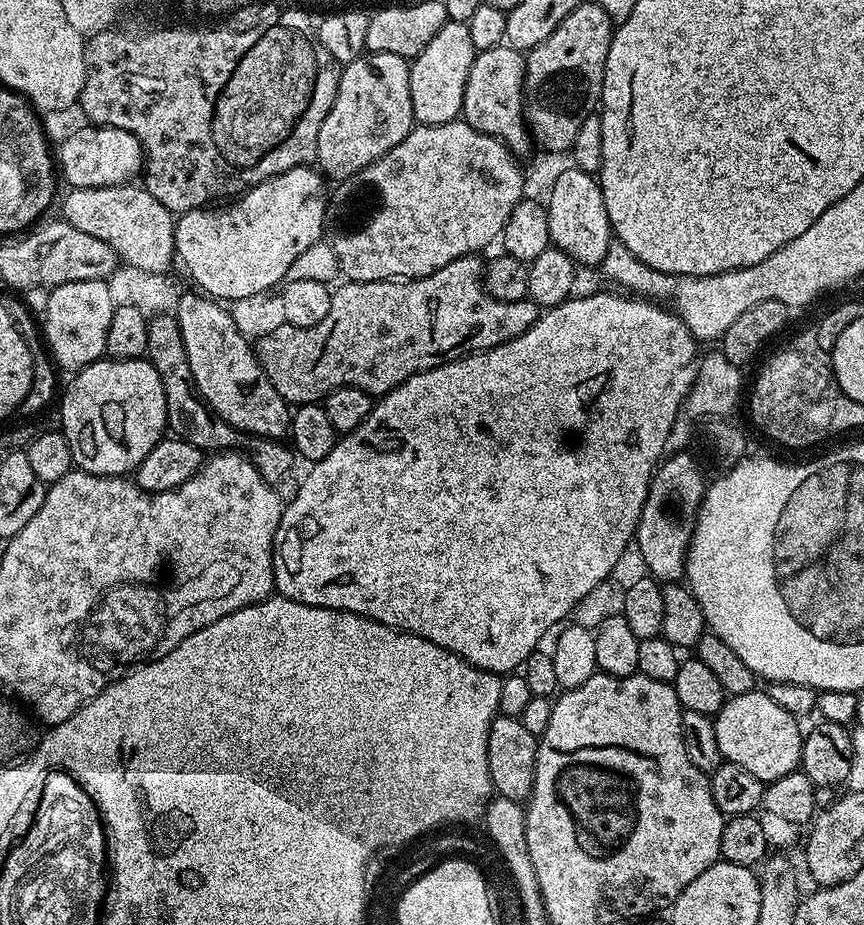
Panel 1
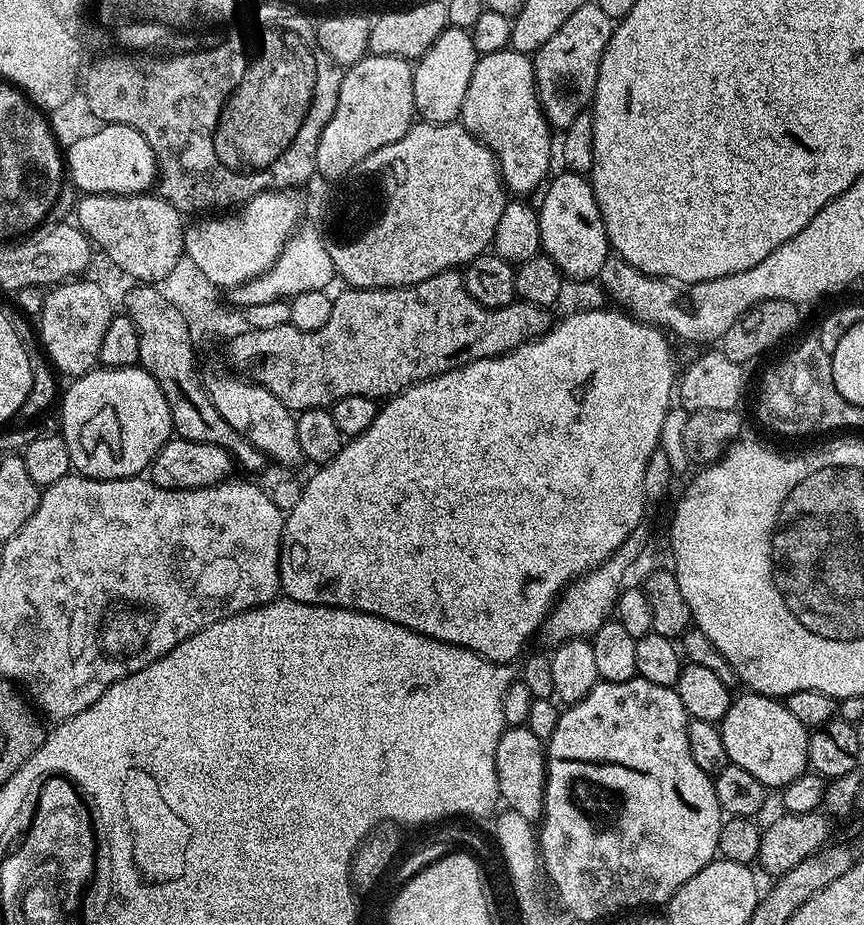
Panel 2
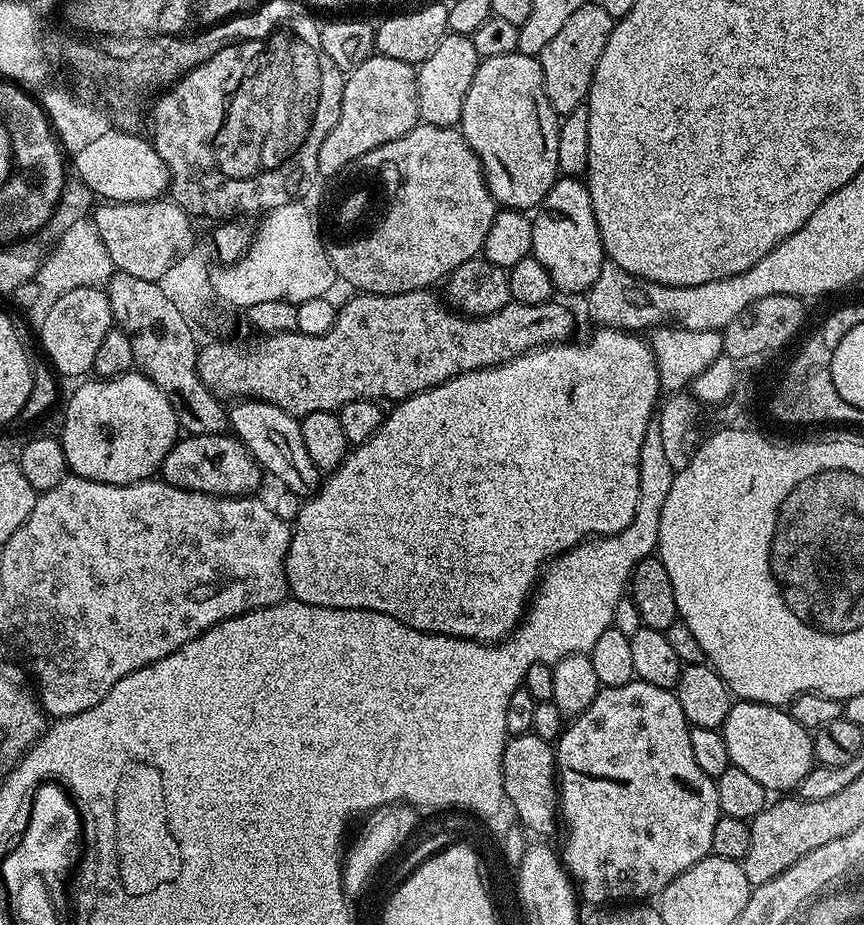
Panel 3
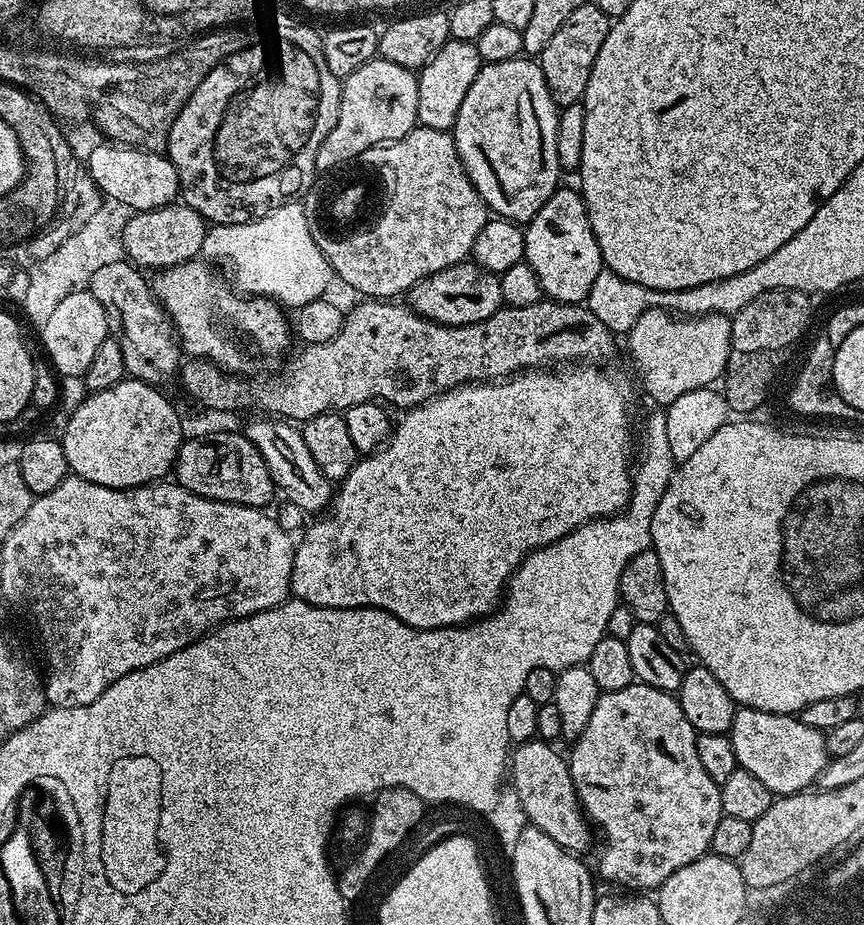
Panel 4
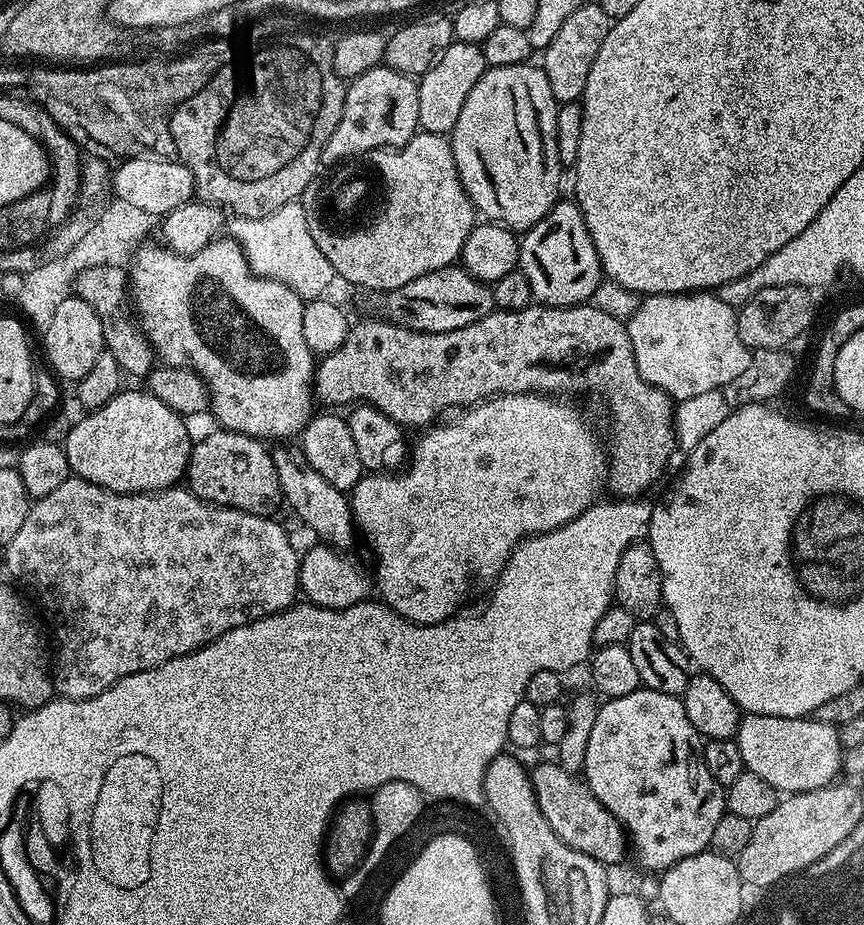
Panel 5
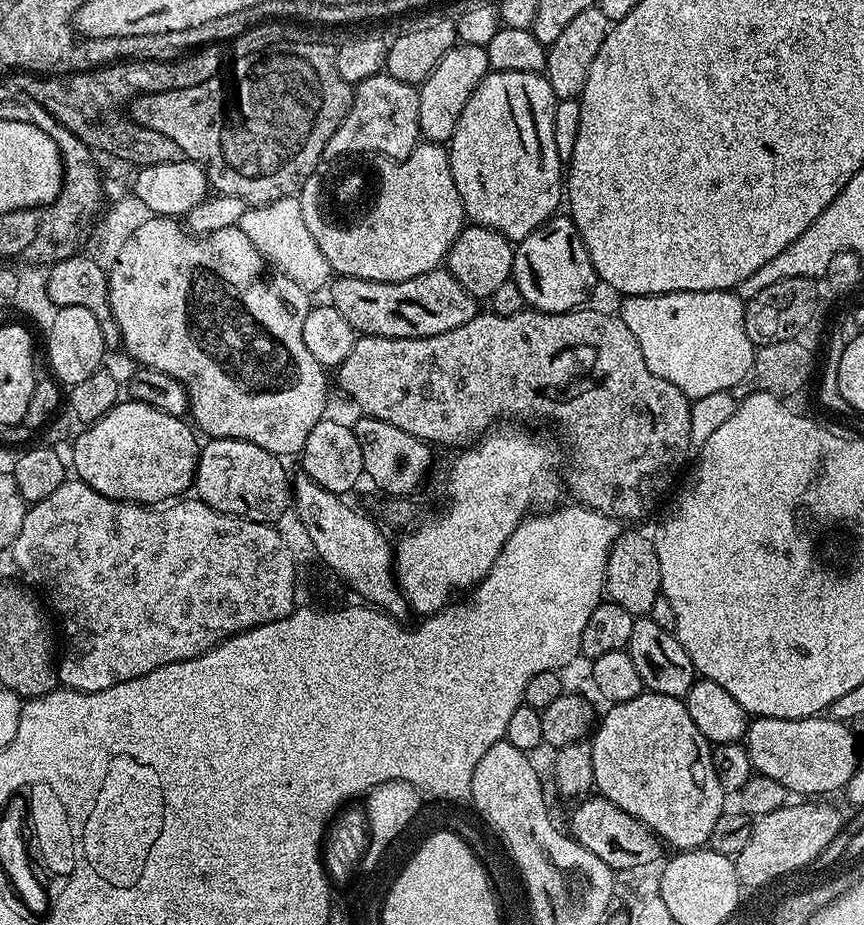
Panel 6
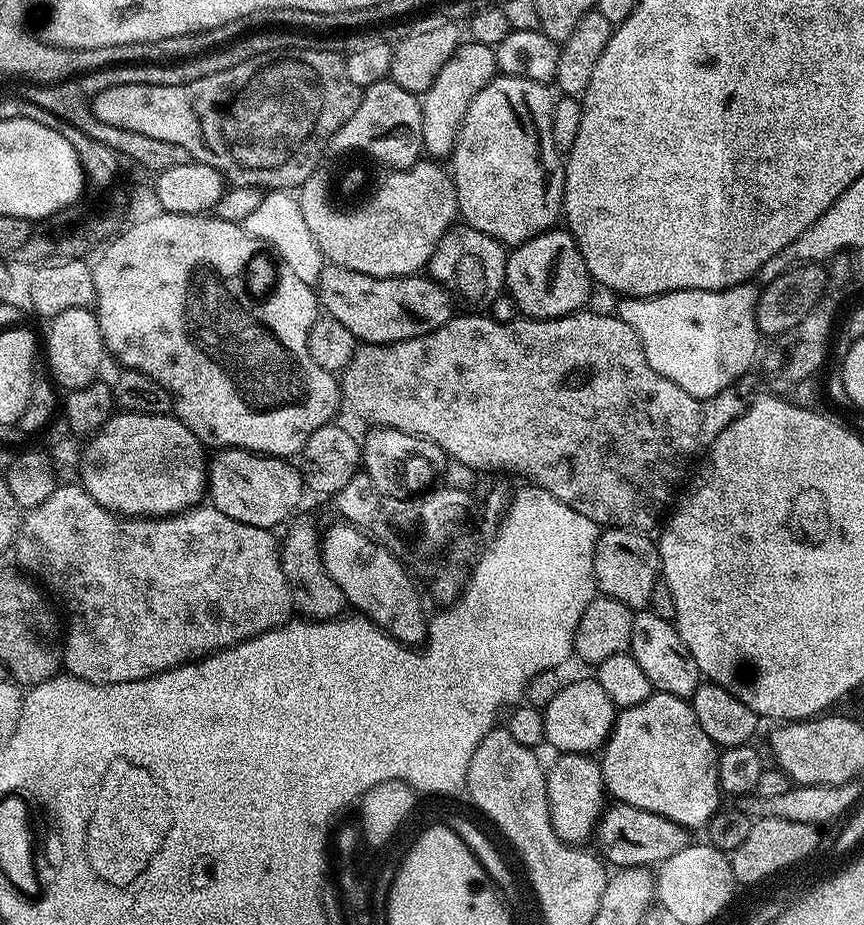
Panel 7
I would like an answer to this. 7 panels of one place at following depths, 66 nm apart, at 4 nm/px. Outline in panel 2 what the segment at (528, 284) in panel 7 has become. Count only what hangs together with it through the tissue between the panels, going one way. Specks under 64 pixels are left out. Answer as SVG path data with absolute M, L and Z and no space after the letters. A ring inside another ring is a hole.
M567 170L561 173L561 176L551 177L550 183L543 189L544 201L538 204L540 247L543 255L552 259L569 281L595 281L610 255L606 226L602 222L589 177Z

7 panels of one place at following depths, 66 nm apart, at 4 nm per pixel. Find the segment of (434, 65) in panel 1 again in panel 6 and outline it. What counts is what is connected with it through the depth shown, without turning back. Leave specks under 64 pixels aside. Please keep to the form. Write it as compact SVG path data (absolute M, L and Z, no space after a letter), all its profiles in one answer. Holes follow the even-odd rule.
M458 42L453 48L446 50L446 54L442 54L442 62L434 66L434 70L418 88L420 93L418 122L420 135L425 141L434 144L451 141L458 118L462 110L466 110L466 102L470 102L470 94L474 94L474 90L484 81L489 71L488 49L482 46Z

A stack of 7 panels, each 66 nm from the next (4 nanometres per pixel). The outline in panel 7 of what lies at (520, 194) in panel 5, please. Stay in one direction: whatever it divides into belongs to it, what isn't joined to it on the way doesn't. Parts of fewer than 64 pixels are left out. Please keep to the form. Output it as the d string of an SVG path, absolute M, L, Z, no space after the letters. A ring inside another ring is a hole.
M497 74L490 83L482 86L482 90L478 90L478 94L474 94L474 102L470 102L470 106L466 110L466 118L458 130L456 145L452 147L452 155L450 157L452 168L450 167L450 175L452 177L452 184L456 188L456 206L459 219L467 227L478 230L505 246L525 244L530 238L534 238L538 234L557 227L558 221L562 216L564 206L564 166L562 163L562 154L554 146L554 138L550 130L554 96L551 96L548 90L550 90L548 84L539 84L533 80L518 78L517 76Z

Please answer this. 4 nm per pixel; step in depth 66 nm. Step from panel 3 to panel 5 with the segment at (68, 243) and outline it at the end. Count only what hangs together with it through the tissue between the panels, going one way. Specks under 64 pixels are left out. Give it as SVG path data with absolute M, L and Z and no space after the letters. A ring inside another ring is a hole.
M118 198L111 199L109 206L98 218L96 224L91 226L82 240L68 254L24 275L21 293L16 302L34 324L36 331L42 332L50 326L57 307L64 297L71 293L72 283L78 273L90 266L125 265L135 248L147 237L144 235L151 230L152 224L154 224L154 218L138 206Z

